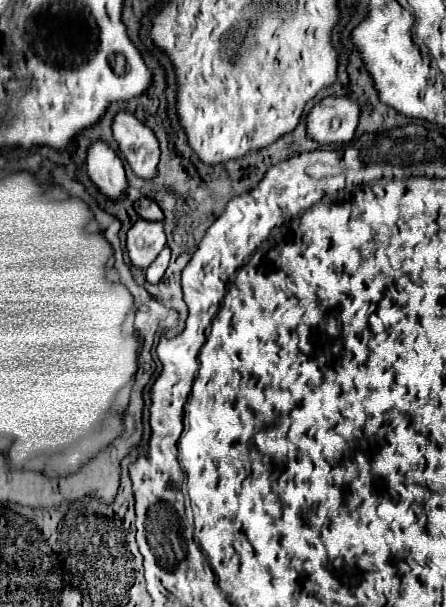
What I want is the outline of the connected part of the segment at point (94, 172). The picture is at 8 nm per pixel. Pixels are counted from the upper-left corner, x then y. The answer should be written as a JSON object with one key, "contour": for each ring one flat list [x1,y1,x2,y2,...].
{"contour":[[91,142,87,150,87,172,93,184,109,198,119,198,125,194,125,170,121,158,113,152,113,148,103,142]]}

